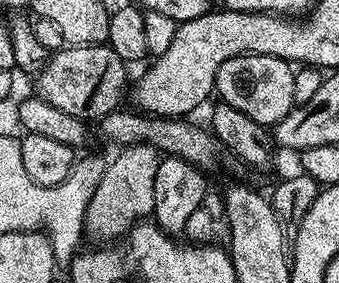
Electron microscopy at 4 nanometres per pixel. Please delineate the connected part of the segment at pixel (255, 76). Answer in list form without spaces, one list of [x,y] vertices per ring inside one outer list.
[[[239,55],[225,61],[222,69],[218,69],[215,94],[234,109],[246,113],[246,117],[271,129],[297,106],[294,101],[295,76],[293,64],[285,59],[269,55]]]

